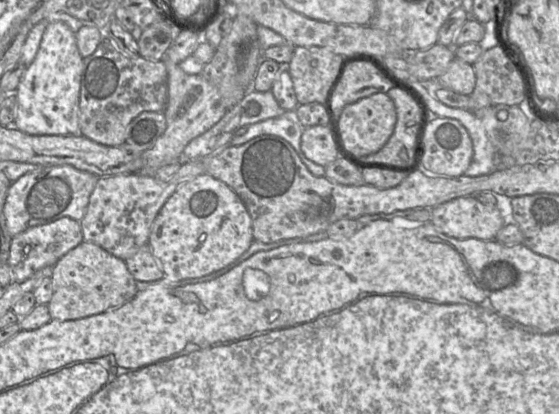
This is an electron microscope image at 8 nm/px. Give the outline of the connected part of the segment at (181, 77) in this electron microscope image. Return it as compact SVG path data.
M163 59L168 73L168 101L164 110L166 130L151 149L141 154L140 174L154 177L160 168L182 160L185 147L190 141L212 128L226 112L239 103L245 90L239 85L213 85L199 75L185 73L177 63Z

